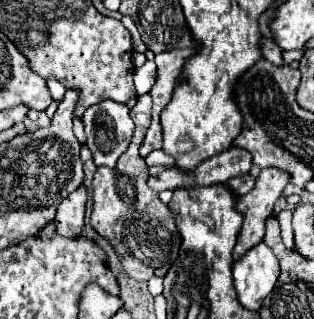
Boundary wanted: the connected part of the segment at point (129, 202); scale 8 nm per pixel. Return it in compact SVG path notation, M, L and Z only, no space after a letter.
M139 95L137 105L131 111L135 121L135 135L129 149L119 159L117 167L109 171L107 167L97 167L93 177L93 213L91 227L105 237L121 259L125 273L135 281L149 281L151 277L163 277L173 261L177 259L181 247L181 235L177 231L173 213L159 199L159 193L147 187L147 163L139 157L139 145L151 123L151 95Z

